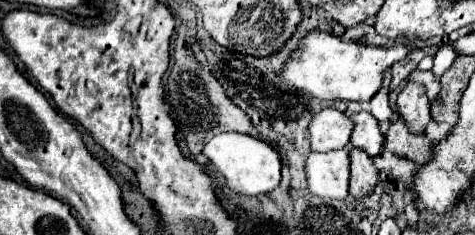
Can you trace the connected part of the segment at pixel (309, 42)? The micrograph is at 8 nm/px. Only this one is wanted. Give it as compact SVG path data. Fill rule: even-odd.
M312 29L298 41L298 49L288 57L284 67L278 71L278 77L280 81L290 83L300 91L308 91L318 99L370 101L382 85L382 73L412 51L414 49L410 49L408 45L372 47L352 41L340 41L340 37L336 35Z

